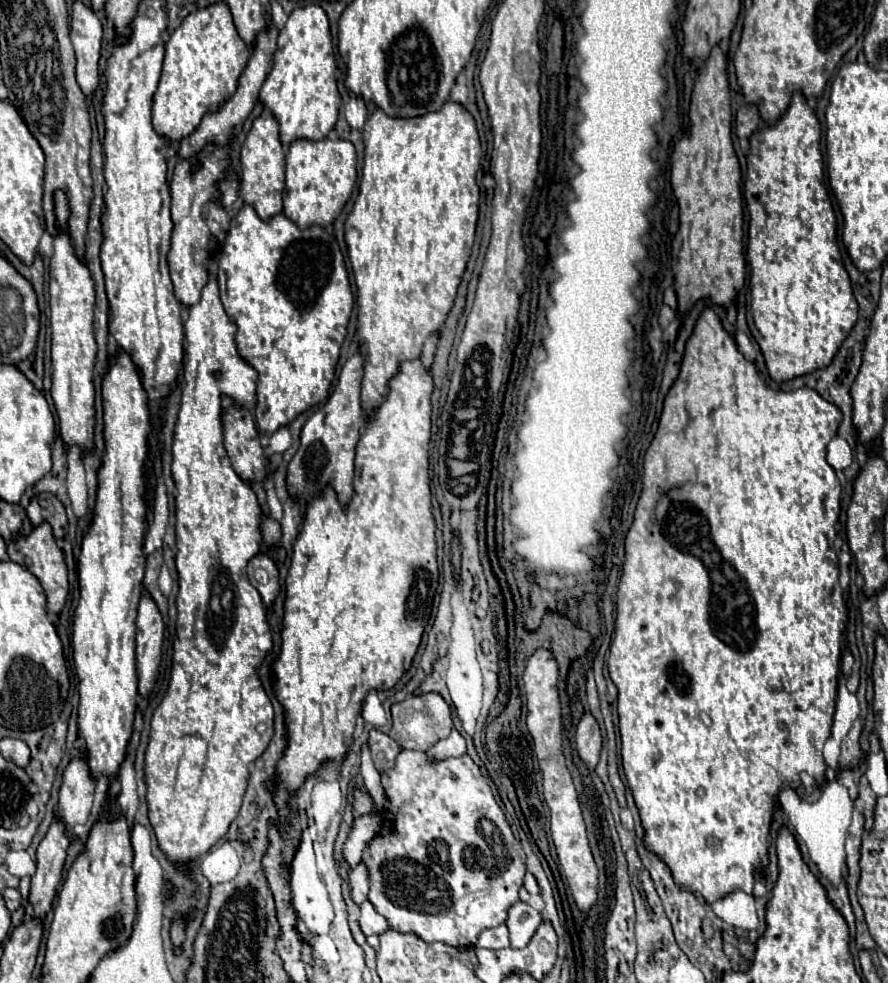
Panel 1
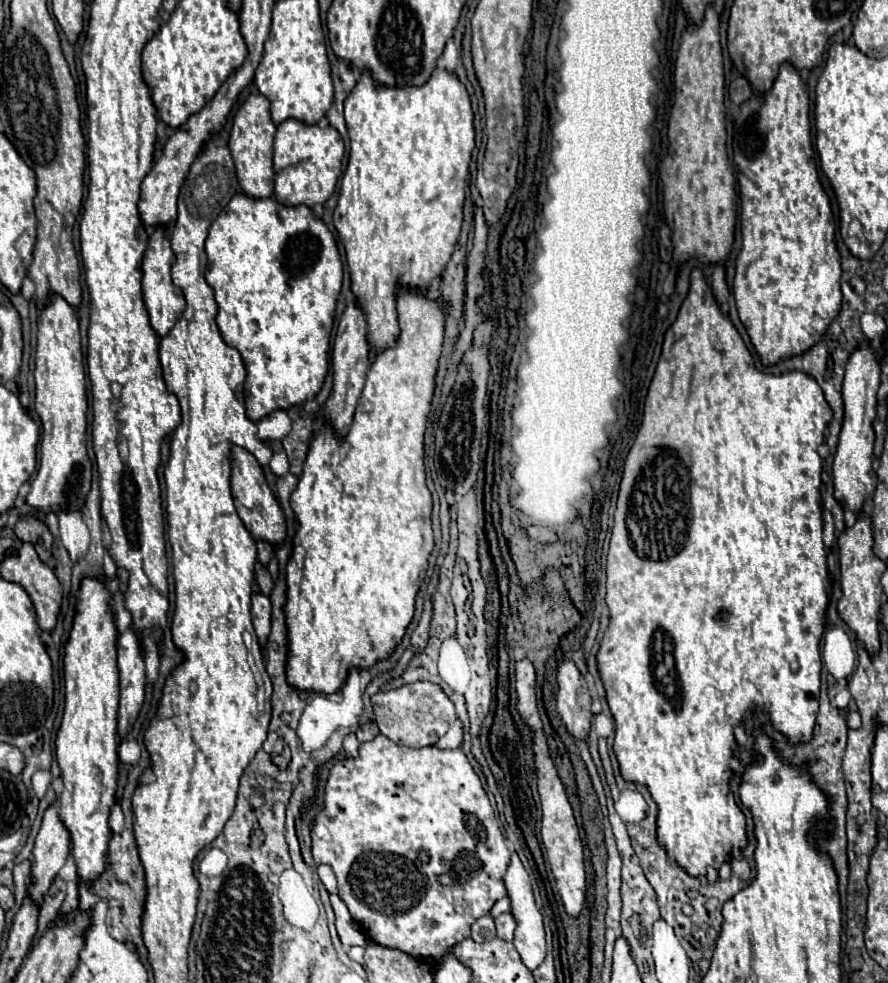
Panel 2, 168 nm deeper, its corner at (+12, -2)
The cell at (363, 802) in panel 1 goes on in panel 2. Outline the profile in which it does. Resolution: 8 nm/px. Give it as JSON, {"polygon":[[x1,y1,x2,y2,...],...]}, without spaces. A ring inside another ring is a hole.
{"polygon":[[377,735,373,741,363,743,359,747,359,757,357,759,341,759,335,763,331,769,331,775,325,785,325,807,317,815,317,819,311,825,311,837,313,837,313,857,315,863,327,863,333,867,339,883,339,897,345,901,349,907,355,923,369,935,369,939,387,945,387,947,397,947,403,949,405,953,413,957,441,957,453,945,461,943,471,935,471,925,479,919,491,913,491,907,495,901,505,897,505,883,501,877,505,877,505,869,509,867,509,849,505,845,505,839,499,831,499,823,495,819,495,813,489,805,489,799,483,791,483,785,479,777,475,775,471,763,463,755,461,749,437,749,437,747,421,747,421,749,411,749,411,747,401,747,389,741,383,735]]}

